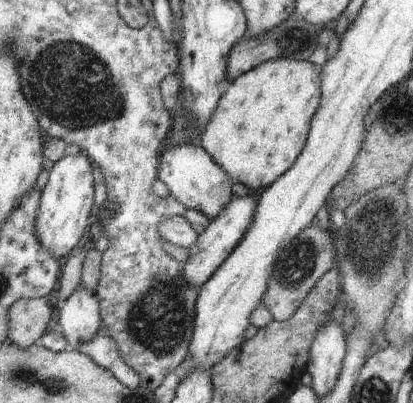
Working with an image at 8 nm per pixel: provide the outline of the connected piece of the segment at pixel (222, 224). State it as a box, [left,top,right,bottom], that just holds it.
[183,194,257,289]

